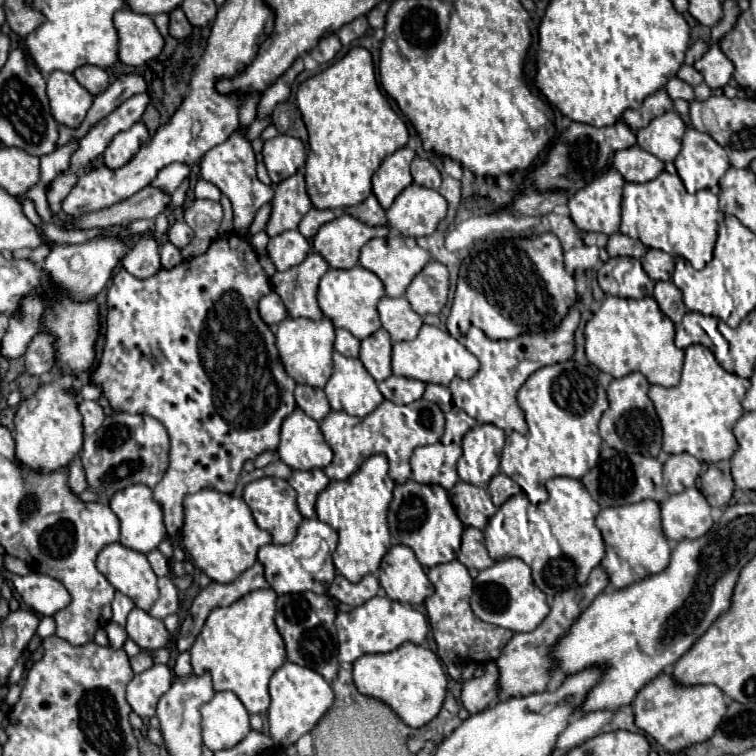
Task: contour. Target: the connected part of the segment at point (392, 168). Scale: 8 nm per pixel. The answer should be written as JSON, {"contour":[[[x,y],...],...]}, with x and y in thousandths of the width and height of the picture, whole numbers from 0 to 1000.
{"contour":[[[534,194],[508,210],[503,224],[492,234],[492,253],[503,266],[505,276],[516,276],[516,269],[532,255],[534,247],[545,242],[542,216],[548,210],[548,200]]]}

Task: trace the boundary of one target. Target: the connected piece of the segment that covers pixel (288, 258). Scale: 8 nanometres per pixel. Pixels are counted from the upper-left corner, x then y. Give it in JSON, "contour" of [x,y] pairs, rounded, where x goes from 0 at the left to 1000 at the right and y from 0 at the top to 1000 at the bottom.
{"contour":[[[376,306],[373,311],[360,313],[354,321],[354,337],[368,358],[378,358],[399,348],[407,332],[410,332],[410,324],[397,306]]]}

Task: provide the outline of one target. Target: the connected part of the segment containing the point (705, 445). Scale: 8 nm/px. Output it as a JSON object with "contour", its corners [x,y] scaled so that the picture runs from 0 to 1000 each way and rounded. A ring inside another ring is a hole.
{"contour":[[[913,456],[897,512],[860,512],[857,517],[876,562],[876,594],[881,599],[907,597],[929,612],[966,607],[976,594],[968,565],[984,546],[979,533],[989,512],[992,504],[958,491],[937,459]]]}

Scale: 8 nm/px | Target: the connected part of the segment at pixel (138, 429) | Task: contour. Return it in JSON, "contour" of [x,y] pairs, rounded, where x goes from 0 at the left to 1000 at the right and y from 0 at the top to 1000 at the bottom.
{"contour":[[[151,546],[140,552],[124,575],[111,578],[106,604],[116,647],[124,649],[135,665],[143,665],[153,649],[167,647],[169,642],[188,639],[204,644],[222,618],[222,591],[222,573],[204,552],[169,546]]]}

